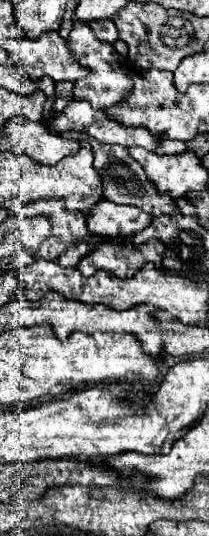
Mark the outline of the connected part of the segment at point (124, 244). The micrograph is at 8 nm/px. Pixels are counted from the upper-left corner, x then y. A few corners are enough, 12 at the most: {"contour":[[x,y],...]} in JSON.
{"contour":[[116,238],[84,258],[86,276],[108,270],[124,280],[148,262],[162,268],[162,242],[134,248]]}

